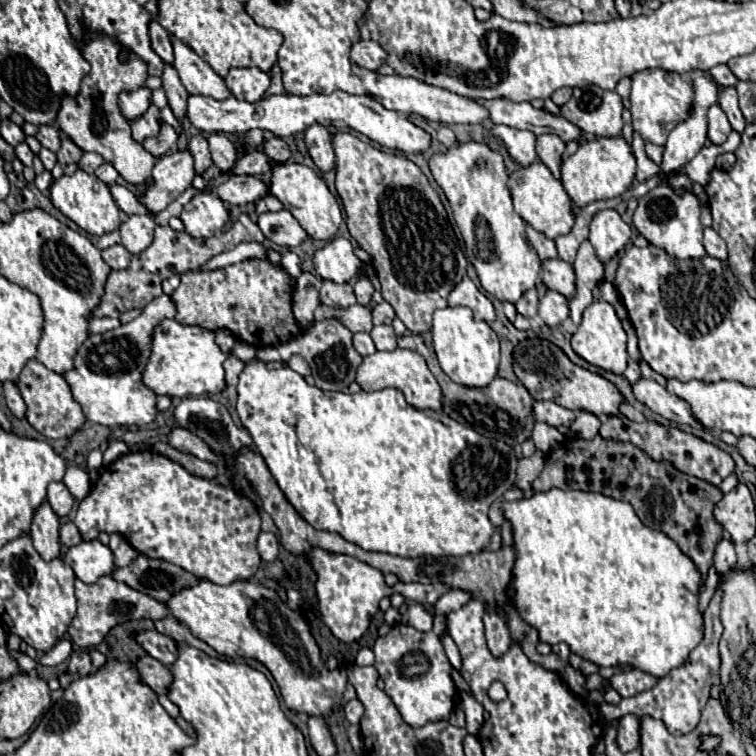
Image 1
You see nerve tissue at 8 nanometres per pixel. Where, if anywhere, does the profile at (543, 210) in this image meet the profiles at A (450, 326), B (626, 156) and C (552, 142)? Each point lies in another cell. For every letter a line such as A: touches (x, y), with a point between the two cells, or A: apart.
A: apart
B: touches (566, 192)
C: touches (548, 168)

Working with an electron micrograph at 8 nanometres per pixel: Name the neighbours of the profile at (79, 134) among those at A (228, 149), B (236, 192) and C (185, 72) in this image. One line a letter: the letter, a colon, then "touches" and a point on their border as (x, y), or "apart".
A: apart
B: apart
C: apart

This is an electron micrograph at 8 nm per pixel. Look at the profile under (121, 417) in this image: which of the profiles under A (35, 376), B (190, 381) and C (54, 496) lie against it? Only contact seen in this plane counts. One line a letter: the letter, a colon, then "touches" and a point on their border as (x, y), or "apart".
A: touches (73, 398)
B: touches (148, 357)
C: apart

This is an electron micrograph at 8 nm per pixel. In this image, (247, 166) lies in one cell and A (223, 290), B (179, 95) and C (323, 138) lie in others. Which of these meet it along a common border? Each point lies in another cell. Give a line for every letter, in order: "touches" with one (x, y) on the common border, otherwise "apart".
A: apart
B: apart
C: apart

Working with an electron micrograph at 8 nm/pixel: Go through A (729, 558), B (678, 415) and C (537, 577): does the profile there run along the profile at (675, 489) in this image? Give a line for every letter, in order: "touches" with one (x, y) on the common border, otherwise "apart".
A: touches (715, 548)
B: apart
C: touches (638, 518)

